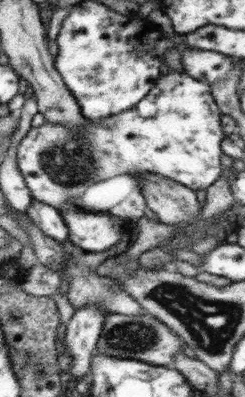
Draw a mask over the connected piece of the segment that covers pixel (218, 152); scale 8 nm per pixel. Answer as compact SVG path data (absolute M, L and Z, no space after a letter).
M170 70L167 75L159 76L155 86L135 107L104 119L87 119L81 131L67 129L51 121L31 127L19 142L17 169L22 173L31 199L51 206L59 213L72 207L89 213L119 216L131 224L137 224L139 218L145 215L147 204L139 183L133 181L134 175L158 175L193 190L206 190L222 176L221 156L224 152L221 142L227 135L223 132L221 116L209 83L185 72Z

